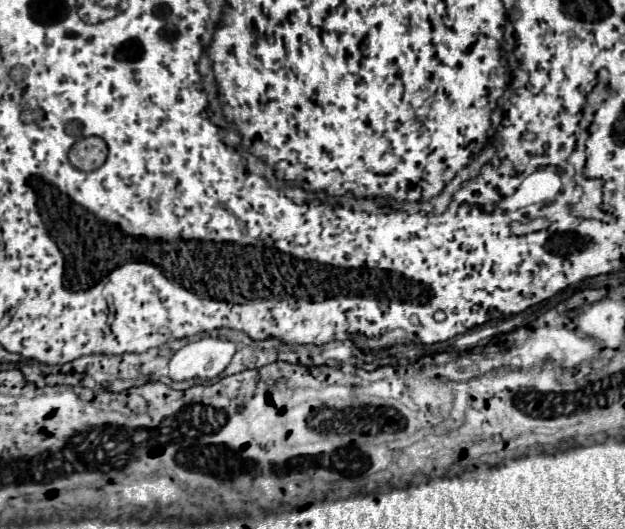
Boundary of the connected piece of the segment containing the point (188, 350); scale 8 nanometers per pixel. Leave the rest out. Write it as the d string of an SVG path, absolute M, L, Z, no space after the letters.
M198 339L184 345L168 363L168 377L172 381L188 379L216 379L228 367L236 345L226 339Z

